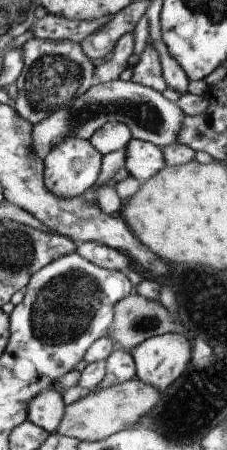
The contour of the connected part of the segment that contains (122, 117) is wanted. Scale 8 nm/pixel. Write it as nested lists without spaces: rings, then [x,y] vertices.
[[[110,81],[108,83],[95,83],[82,97],[74,99],[72,105],[58,109],[38,125],[34,125],[32,138],[34,139],[34,153],[42,157],[66,141],[68,137],[80,137],[90,140],[104,125],[108,123],[126,123],[134,138],[154,143],[157,147],[166,149],[178,142],[180,129],[184,125],[186,113],[179,108],[176,102],[168,101],[161,92],[152,87],[140,85],[129,81]]]

